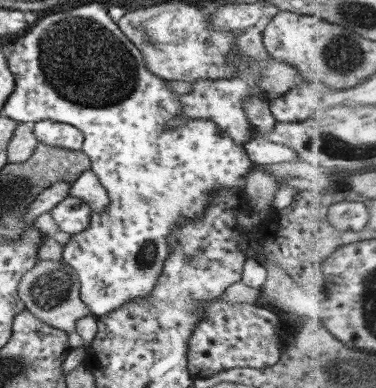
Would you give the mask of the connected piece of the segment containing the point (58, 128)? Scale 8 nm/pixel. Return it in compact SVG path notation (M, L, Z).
M40 120L33 124L32 129L39 143L69 150L82 150L84 134L72 124Z

